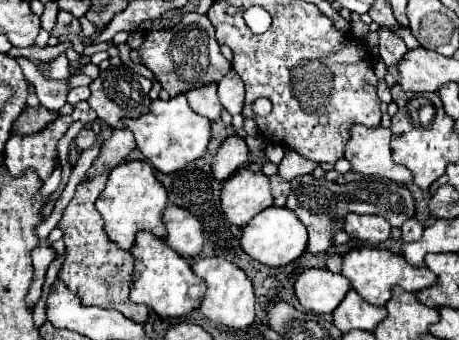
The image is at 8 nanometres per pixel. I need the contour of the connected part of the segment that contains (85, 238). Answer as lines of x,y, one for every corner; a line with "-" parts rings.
107,168
99,176
81,180
73,200
63,210
63,216
57,224
57,228
63,230
63,242
65,242
65,260
59,270
59,280
73,294
81,298
83,306
115,308
129,320
143,324
147,322
147,314
149,314
147,306
129,302
129,290
133,282
133,256
131,252
119,248
115,242
107,238
107,234
103,232
103,222
101,218
97,218
97,210
95,210
95,202
103,192
109,172
111,168

